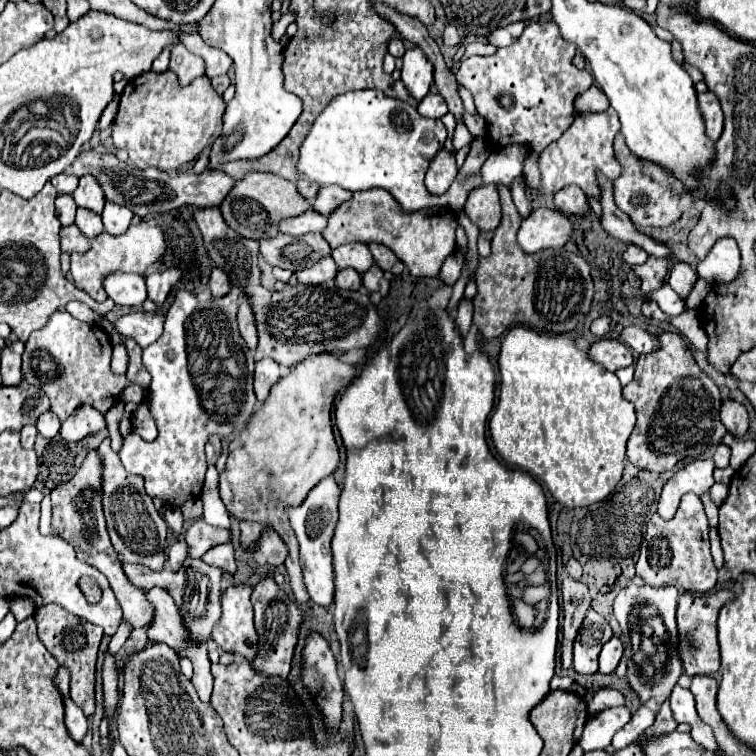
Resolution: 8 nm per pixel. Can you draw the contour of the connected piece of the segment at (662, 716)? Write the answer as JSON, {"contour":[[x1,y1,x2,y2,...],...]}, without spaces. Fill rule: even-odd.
{"contour":[[665,701,655,717,655,723,647,729,647,735,661,735,661,731,673,731,677,727,677,721,673,719,669,701]]}

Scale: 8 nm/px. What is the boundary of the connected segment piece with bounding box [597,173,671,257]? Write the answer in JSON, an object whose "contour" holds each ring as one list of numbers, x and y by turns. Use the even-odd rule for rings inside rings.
{"contour":[[597,173,597,183,599,183,599,189,601,189,601,199,599,199,599,203,601,203,601,227,609,235,613,235,615,239,619,239,623,243,633,243,633,245,645,249,653,257,669,257,671,253,665,245,653,241,647,235,641,235,633,227,631,219,621,209,615,207,615,203,613,203,613,183,609,179,605,179,605,175,601,175,601,173]]}

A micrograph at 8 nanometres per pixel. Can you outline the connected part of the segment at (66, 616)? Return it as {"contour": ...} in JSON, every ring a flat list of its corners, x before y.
{"contour":[[57,605,39,607,33,613,33,619,37,623,37,633,39,633,41,643,57,659,59,665,71,671,71,699,83,709,87,717,93,715,95,713,95,663,97,663,99,643,103,637,101,627,79,619]]}

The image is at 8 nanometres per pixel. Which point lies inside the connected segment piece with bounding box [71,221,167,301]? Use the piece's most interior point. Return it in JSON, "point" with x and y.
{"point":[140,246]}

